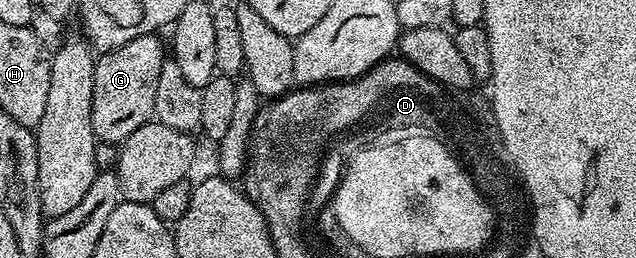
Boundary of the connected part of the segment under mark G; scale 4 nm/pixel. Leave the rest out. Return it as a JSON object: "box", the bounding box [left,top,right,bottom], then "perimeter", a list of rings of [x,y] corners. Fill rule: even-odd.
{"box":[92,32,166,142],"perimeter":[[[155,32],[138,35],[117,49],[101,52],[95,58],[92,126],[97,142],[125,141],[138,127],[149,124],[154,117],[154,91],[158,91],[158,75],[166,60],[166,45]]]}

